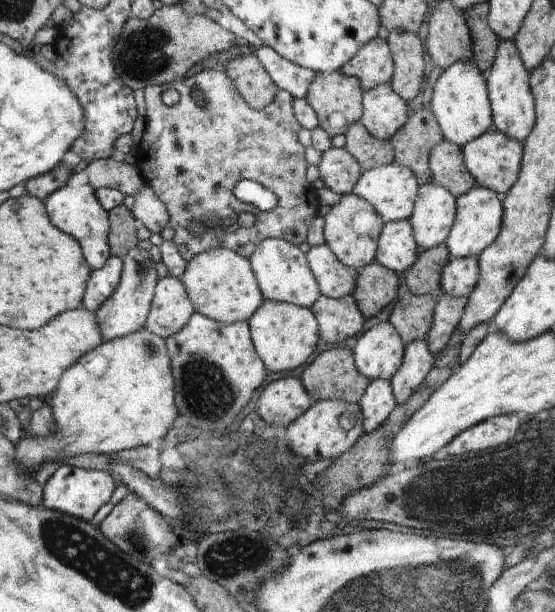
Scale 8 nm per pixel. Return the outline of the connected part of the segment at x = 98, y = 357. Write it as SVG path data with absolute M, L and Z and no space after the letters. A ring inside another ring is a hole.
M142 327L134 334L103 342L98 350L86 353L84 358L70 366L61 377L57 390L48 399L56 432L52 436L23 436L16 444L17 457L24 472L36 473L45 463L62 463L62 458L80 454L118 453L126 449L149 445L152 440L164 438L179 415L174 398L174 377L165 338Z

